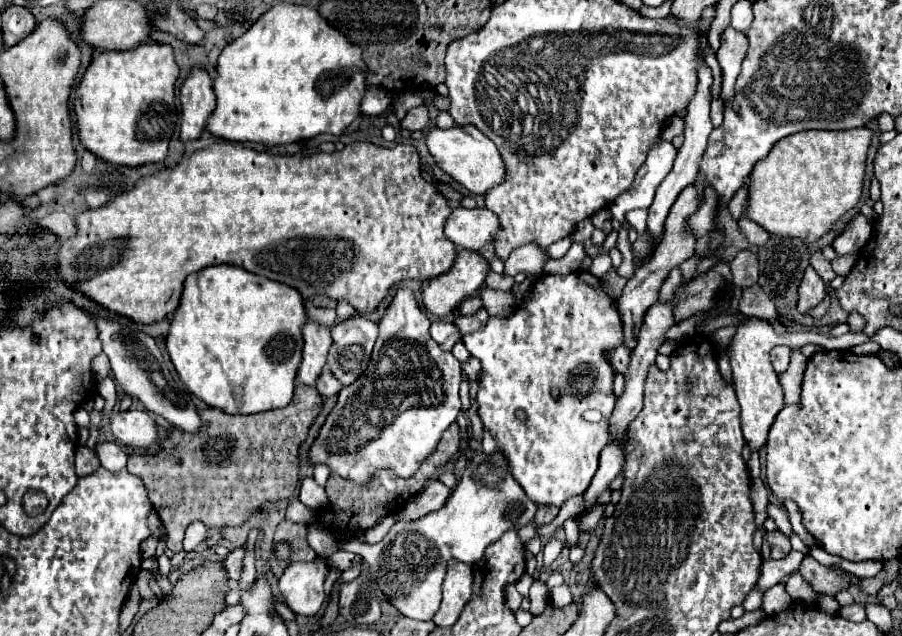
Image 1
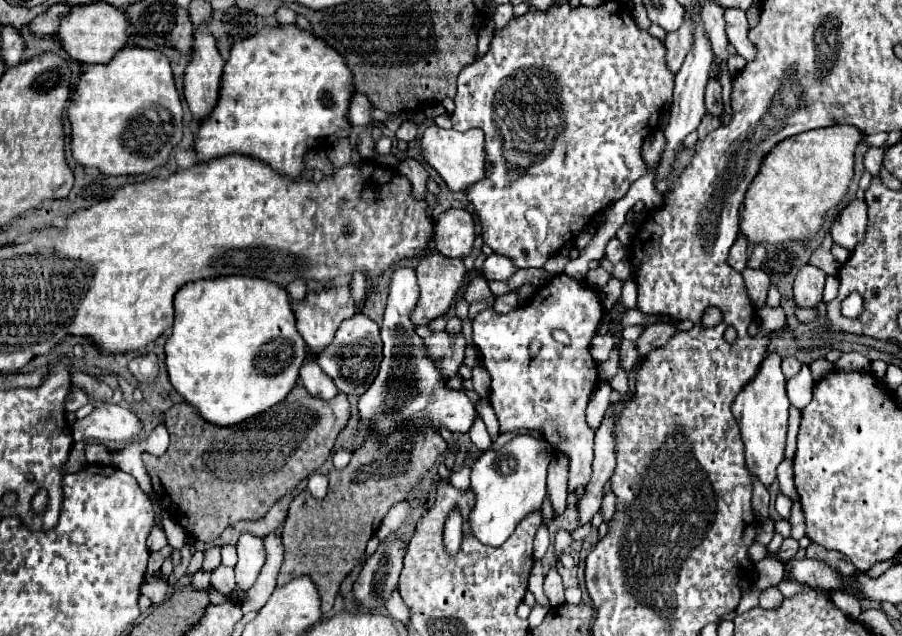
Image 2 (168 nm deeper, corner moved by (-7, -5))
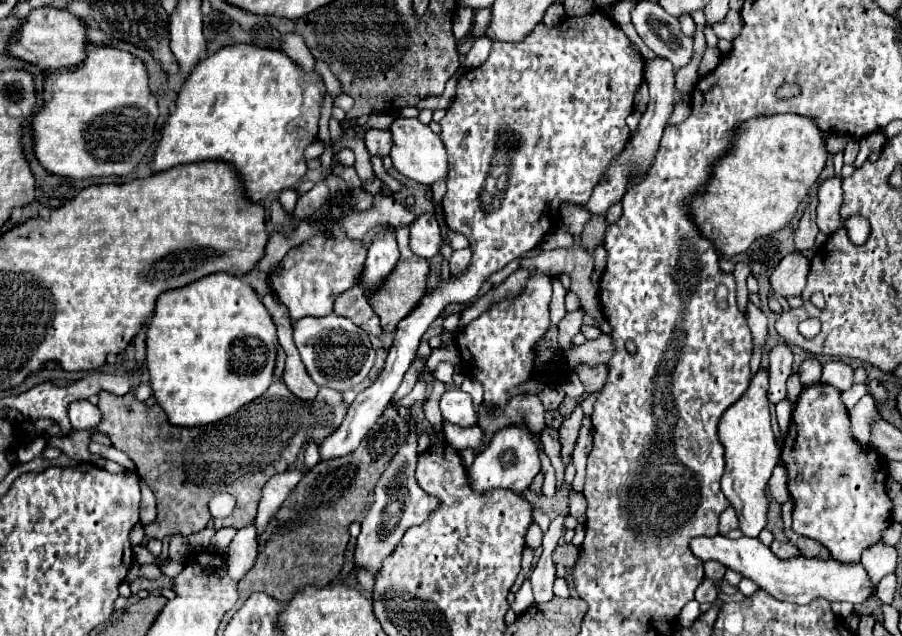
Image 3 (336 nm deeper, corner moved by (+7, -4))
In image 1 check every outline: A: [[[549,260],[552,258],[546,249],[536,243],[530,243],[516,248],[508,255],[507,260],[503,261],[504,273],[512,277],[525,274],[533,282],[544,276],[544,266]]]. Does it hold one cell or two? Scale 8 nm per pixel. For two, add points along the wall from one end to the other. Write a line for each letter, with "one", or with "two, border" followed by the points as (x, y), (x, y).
A: one

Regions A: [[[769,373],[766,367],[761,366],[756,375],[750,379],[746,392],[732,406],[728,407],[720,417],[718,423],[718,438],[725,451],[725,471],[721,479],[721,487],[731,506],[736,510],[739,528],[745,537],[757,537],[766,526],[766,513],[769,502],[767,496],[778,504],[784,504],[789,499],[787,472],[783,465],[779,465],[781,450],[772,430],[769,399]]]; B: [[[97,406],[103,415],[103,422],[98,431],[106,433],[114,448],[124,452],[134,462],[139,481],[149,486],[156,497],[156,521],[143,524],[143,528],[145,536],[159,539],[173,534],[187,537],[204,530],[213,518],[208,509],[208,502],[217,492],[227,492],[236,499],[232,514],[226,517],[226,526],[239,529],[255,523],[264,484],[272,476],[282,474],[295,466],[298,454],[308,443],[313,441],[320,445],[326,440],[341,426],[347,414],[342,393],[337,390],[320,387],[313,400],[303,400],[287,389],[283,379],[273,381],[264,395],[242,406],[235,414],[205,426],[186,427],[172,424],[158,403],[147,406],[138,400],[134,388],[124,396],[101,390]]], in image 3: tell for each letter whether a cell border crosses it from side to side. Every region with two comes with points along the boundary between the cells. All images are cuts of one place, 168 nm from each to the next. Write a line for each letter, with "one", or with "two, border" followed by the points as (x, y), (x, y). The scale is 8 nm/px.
A: two, border (778, 465), (771, 472), (767, 481), (766, 488), (768, 494)
B: one

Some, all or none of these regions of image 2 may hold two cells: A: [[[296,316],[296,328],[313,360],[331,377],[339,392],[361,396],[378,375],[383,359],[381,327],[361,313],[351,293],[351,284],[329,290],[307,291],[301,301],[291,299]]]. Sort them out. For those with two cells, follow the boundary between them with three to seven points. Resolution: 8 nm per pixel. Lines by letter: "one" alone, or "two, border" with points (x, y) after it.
A: two, border (359, 311), (346, 318), (337, 327), (329, 344), (314, 355)

